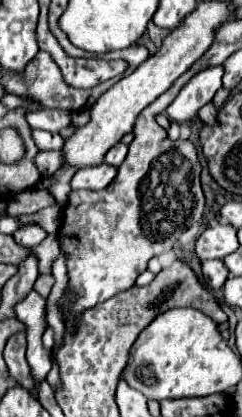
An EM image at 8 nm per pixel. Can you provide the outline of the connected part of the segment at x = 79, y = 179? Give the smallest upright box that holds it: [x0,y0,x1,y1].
[71,164,117,190]

